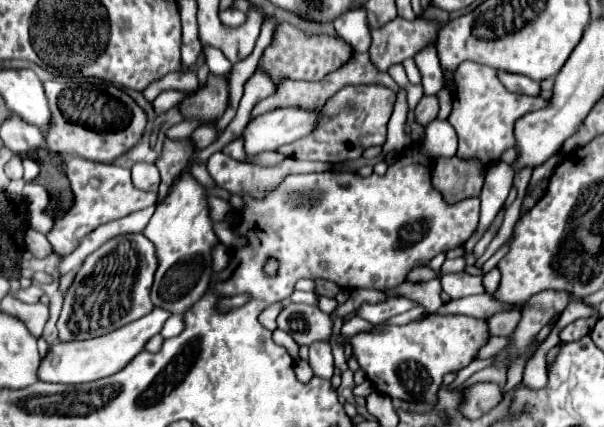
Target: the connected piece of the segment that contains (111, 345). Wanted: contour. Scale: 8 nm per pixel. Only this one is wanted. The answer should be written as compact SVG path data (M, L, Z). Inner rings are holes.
M154 307L154 311L148 313L146 317L142 317L140 321L132 321L108 335L86 339L86 341L56 343L56 345L52 345L50 353L40 363L38 375L42 381L66 383L66 385L80 385L80 383L90 383L90 381L110 377L110 375L122 371L136 357L136 353L140 353L144 349L146 341L162 331L162 327L170 315L172 315L170 311Z

